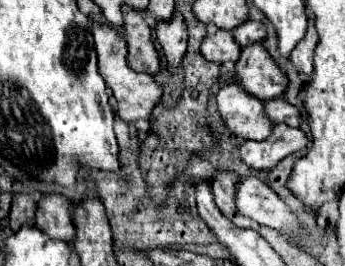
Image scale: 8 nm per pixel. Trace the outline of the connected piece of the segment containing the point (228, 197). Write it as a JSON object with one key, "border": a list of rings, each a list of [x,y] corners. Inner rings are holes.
{"border":[[[218,172],[218,176],[212,182],[212,194],[214,194],[216,206],[238,228],[250,228],[250,230],[264,232],[266,228],[262,228],[258,222],[246,218],[244,214],[238,214],[238,208],[236,208],[236,186],[238,186],[238,182],[240,182],[240,178],[234,172]]]}

